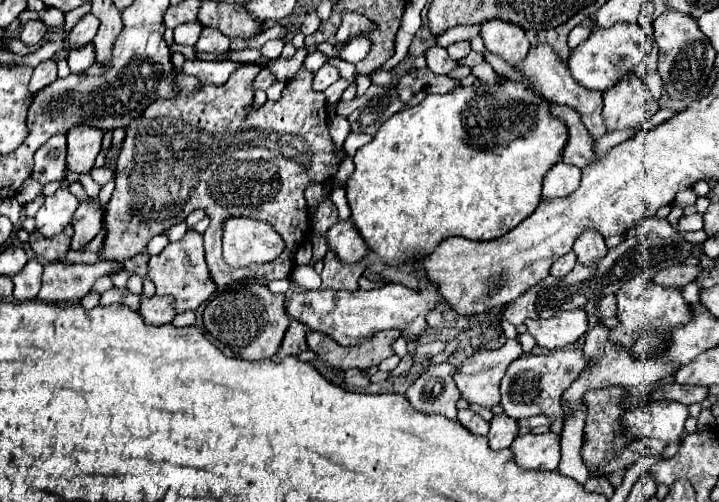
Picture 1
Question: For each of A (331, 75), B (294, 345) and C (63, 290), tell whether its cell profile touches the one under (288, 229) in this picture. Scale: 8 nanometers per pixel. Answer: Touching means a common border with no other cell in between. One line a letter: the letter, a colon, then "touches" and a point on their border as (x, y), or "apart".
A: touches (312, 86)
B: apart
C: touches (112, 260)

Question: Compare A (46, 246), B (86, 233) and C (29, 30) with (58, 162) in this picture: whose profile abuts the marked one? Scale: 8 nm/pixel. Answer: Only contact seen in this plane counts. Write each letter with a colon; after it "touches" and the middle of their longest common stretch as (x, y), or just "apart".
A: apart
B: apart
C: apart

